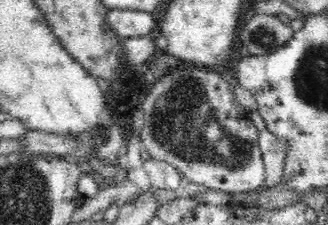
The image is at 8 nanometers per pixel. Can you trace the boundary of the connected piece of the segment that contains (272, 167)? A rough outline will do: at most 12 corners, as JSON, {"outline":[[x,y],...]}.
{"outline":[[266,128],[257,146],[266,187],[280,185],[288,146]]}

